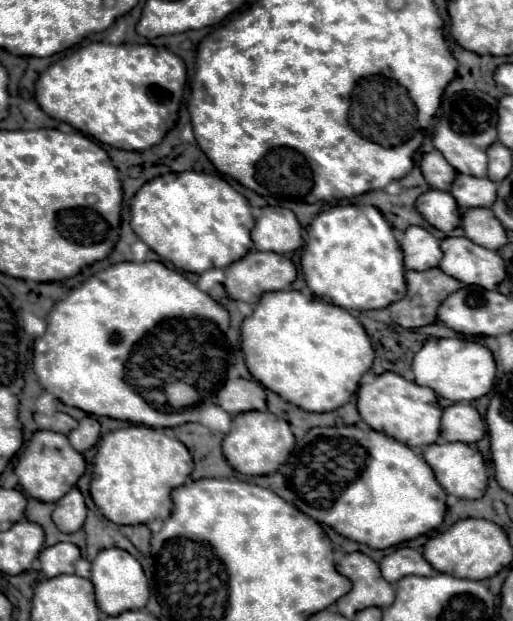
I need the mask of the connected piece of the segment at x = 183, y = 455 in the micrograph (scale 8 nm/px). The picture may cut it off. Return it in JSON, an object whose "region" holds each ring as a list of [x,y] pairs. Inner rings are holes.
{"region":[[[128,426],[108,432],[100,444],[94,460],[94,476],[90,484],[90,494],[100,512],[114,524],[148,524],[152,520],[164,520],[170,516],[174,502],[170,498],[172,490],[182,486],[192,472],[192,456],[188,448],[176,438],[168,438],[164,432],[148,426]]]}

